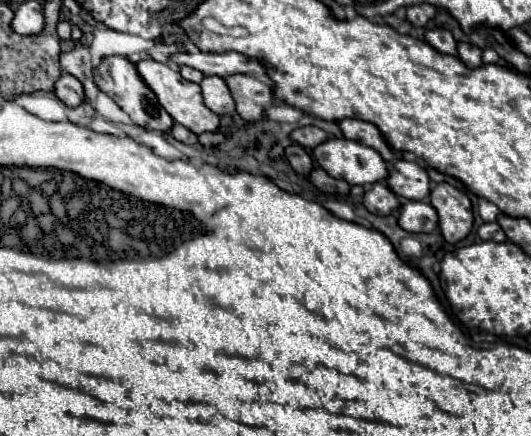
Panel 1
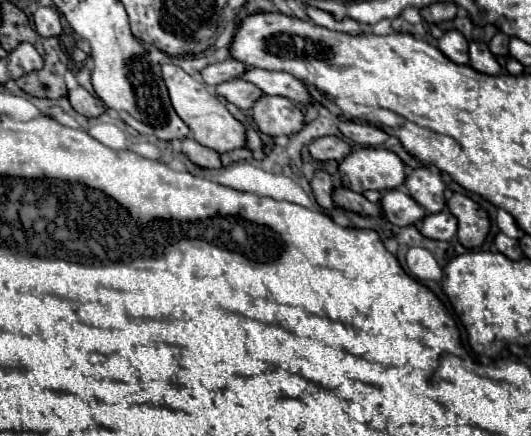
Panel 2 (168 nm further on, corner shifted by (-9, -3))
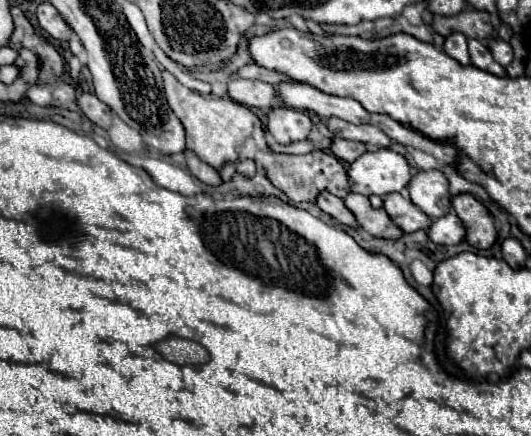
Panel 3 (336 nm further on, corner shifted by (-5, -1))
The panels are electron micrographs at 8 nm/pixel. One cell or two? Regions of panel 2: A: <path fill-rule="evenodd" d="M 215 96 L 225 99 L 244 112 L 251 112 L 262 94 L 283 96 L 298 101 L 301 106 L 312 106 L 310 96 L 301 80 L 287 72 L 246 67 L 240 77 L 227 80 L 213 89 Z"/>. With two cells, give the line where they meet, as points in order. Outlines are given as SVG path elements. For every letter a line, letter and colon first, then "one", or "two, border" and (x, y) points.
A: two, border (240, 77), (254, 83), (264, 92)

